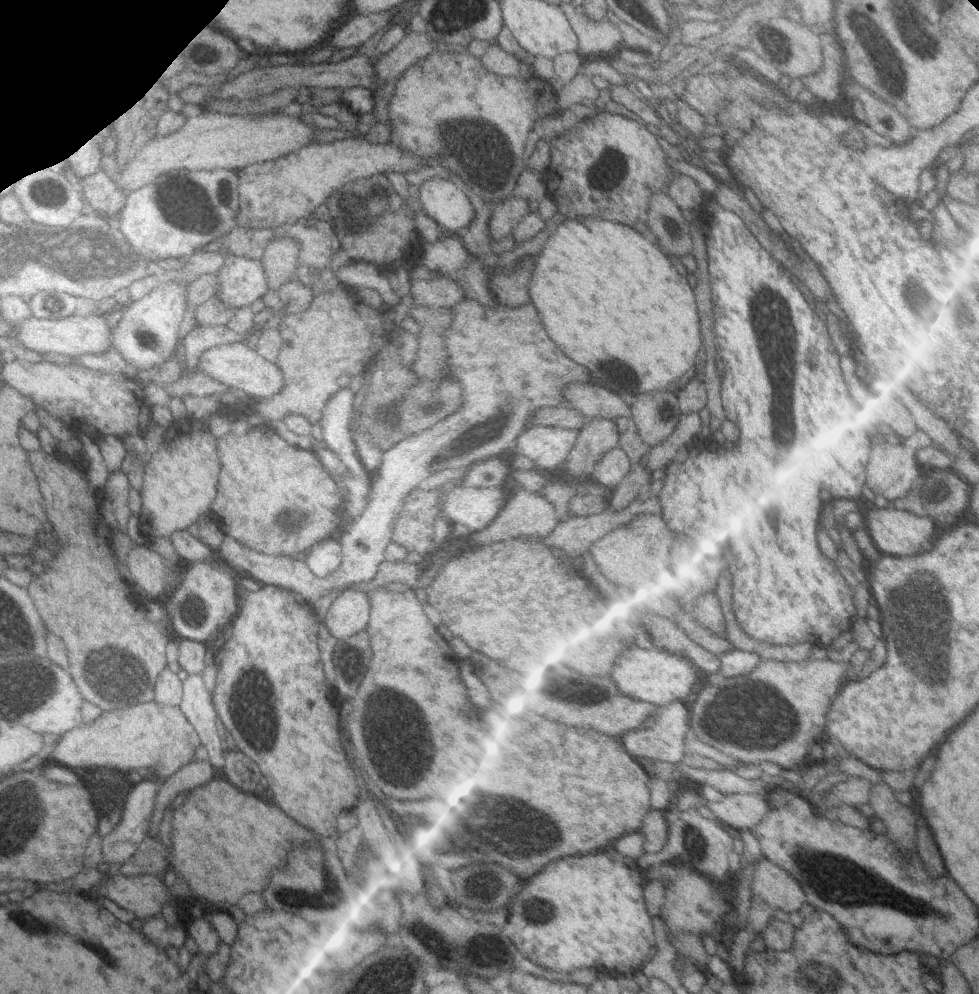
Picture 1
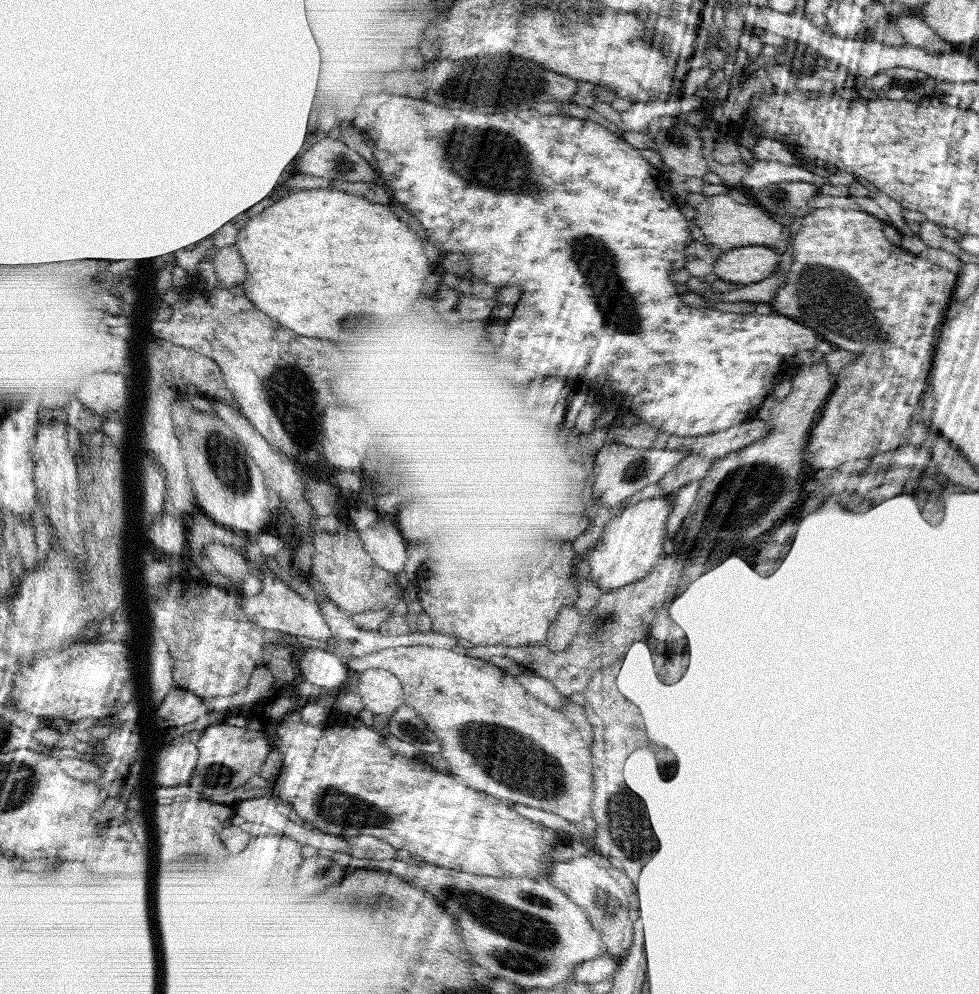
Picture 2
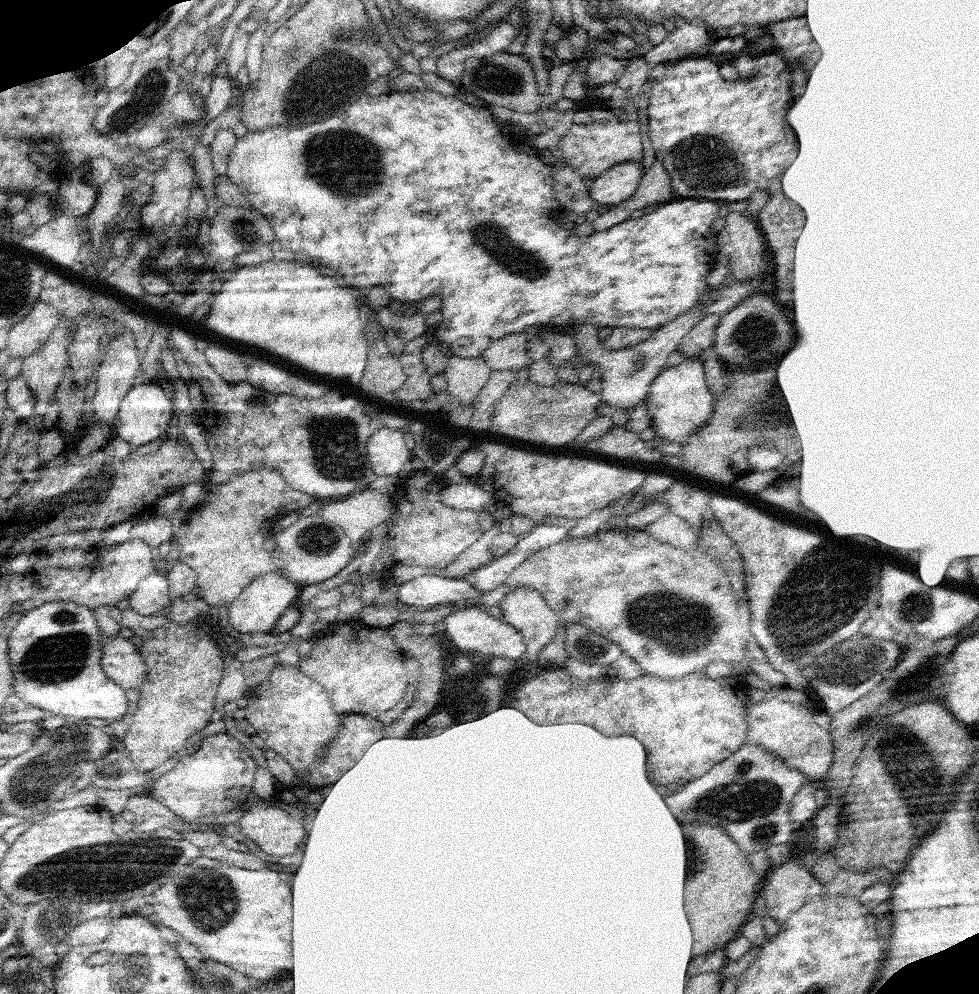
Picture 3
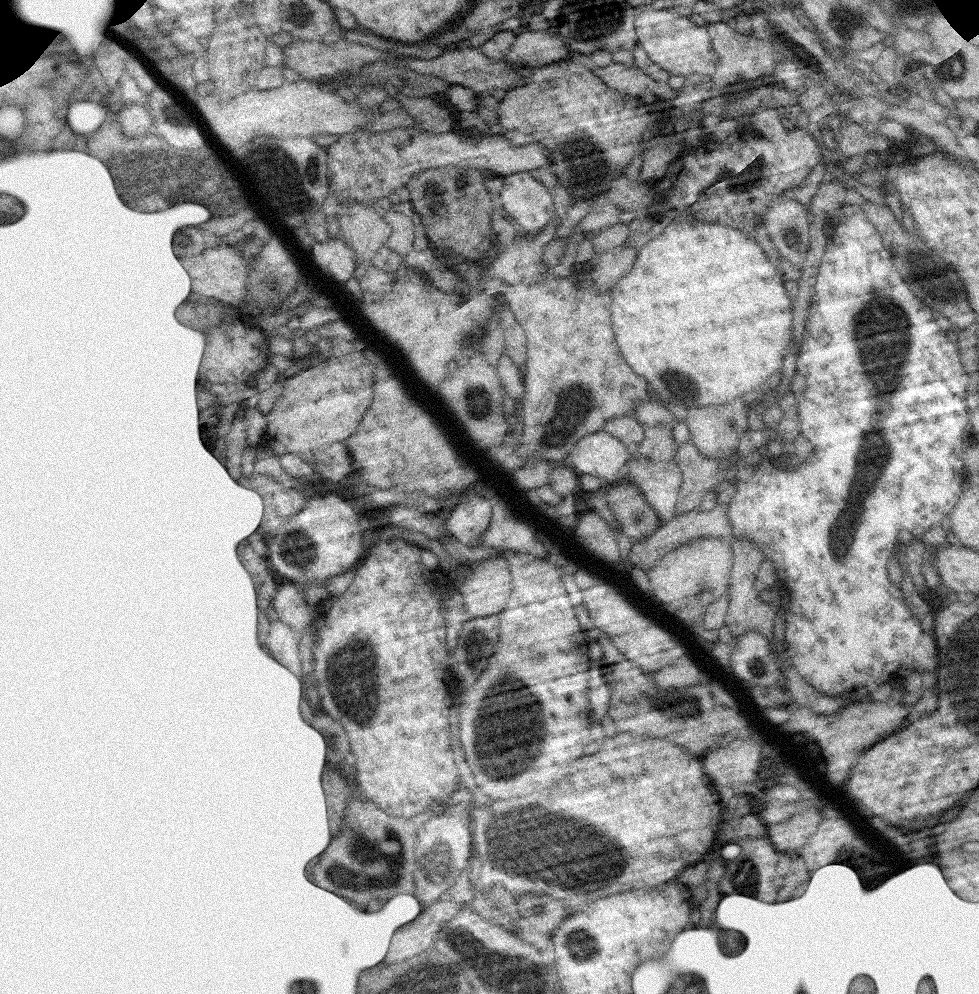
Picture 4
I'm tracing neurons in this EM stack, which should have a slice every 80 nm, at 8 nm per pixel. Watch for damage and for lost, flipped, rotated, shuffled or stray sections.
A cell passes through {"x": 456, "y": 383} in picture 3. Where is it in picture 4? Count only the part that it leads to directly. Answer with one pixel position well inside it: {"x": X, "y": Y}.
{"x": 686, "y": 528}

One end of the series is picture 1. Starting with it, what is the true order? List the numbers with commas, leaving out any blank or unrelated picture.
1, 4, 2, 3

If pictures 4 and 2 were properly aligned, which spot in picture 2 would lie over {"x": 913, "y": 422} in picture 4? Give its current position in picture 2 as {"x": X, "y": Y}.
{"x": 593, "y": 202}

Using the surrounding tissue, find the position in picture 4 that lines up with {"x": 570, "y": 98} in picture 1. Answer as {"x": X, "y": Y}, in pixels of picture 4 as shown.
{"x": 693, "y": 121}

